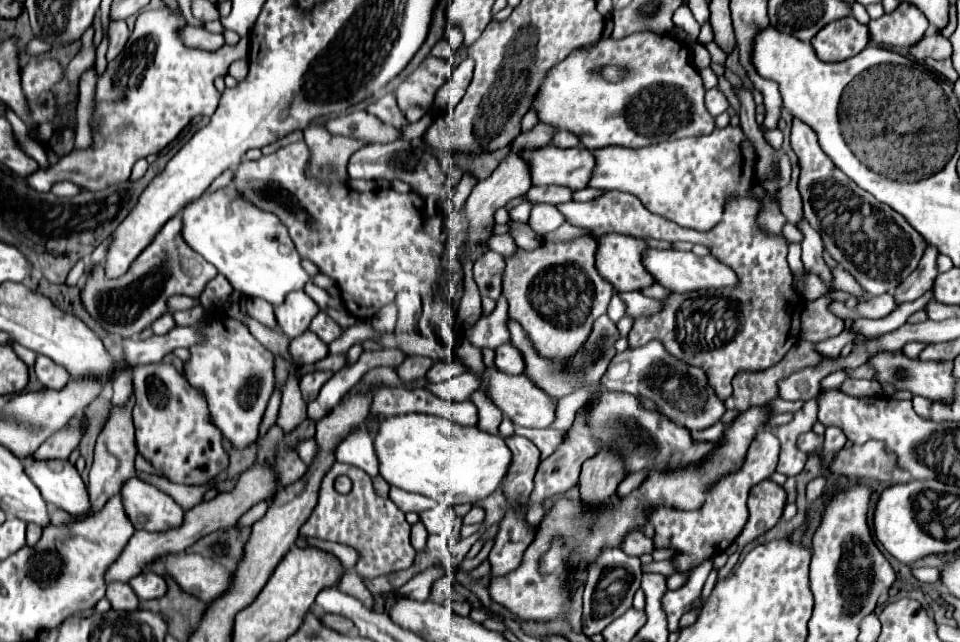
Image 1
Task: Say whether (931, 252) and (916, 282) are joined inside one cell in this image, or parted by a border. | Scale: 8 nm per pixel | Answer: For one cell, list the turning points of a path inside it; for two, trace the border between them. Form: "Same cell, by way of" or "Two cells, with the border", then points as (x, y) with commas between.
Same cell, by way of (923, 277)

